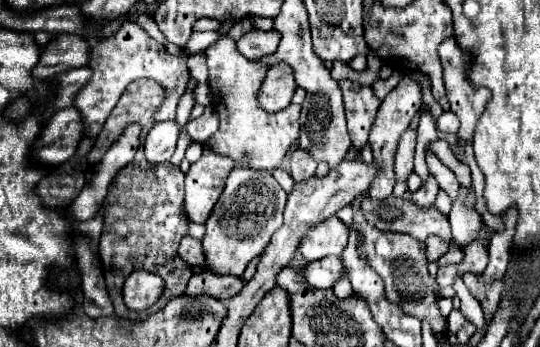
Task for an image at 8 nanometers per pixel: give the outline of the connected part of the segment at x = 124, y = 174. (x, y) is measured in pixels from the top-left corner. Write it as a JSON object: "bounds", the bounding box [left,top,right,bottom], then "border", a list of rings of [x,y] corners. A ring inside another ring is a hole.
{"bounds":[99,148,193,320],"border":[[[139,148],[135,162],[129,164],[127,170],[117,172],[115,180],[109,186],[107,200],[113,200],[113,202],[105,204],[105,210],[103,210],[105,216],[103,216],[103,234],[101,234],[101,242],[99,242],[99,258],[101,258],[103,270],[105,270],[107,292],[111,296],[115,314],[119,314],[119,318],[133,320],[133,312],[127,310],[127,306],[123,304],[123,298],[121,298],[123,282],[133,270],[149,270],[153,274],[159,274],[165,280],[165,286],[175,286],[175,288],[171,288],[171,294],[175,294],[175,296],[185,292],[185,286],[187,286],[189,278],[193,276],[193,268],[185,260],[181,260],[181,256],[177,252],[181,238],[185,238],[189,234],[189,220],[183,212],[183,196],[185,196],[183,178],[185,178],[185,174],[181,172],[179,166],[175,166],[171,162],[151,164],[145,160],[143,148]]]}

